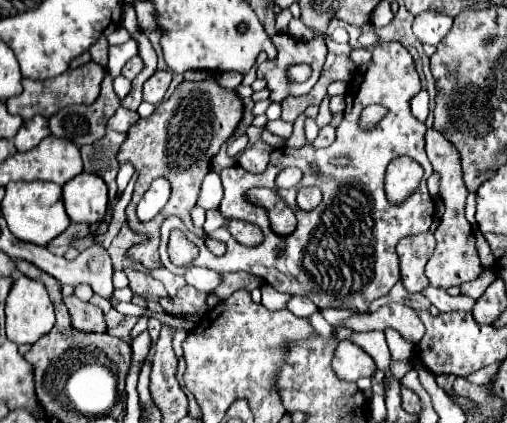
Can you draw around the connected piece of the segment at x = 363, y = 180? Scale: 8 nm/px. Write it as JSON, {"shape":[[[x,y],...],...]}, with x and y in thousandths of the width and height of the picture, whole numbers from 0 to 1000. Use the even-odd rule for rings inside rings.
{"shape":[[[787,99],[740,104],[732,147],[704,161],[704,170],[716,170],[712,199],[704,213],[688,208],[684,217],[680,274],[677,288],[665,298],[665,331],[653,345],[633,355],[609,350],[606,340],[598,350],[570,350],[570,345],[546,350],[538,355],[535,383],[519,411],[495,411],[475,392],[452,392],[436,402],[432,416],[444,449],[436,473],[436,506],[452,520],[464,515],[464,520],[511,530],[519,539],[523,567],[503,586],[487,586],[475,582],[456,558],[456,548],[440,534],[424,544],[424,567],[444,572],[448,596],[436,610],[428,610],[408,591],[396,563],[389,563],[381,548],[361,539],[365,558],[393,586],[393,605],[377,619],[381,629],[412,634],[424,643],[483,638],[519,657],[546,690],[609,704],[613,714],[621,714],[625,728],[669,728],[669,733],[696,733],[696,738],[724,738],[736,709],[759,700],[787,667],[787,610],[779,596],[783,572],[791,563],[842,548],[858,501],[854,473],[838,435],[854,407],[838,369],[834,322],[842,303],[834,288],[815,279],[807,260],[807,236],[830,213],[830,194],[811,128]],[[728,246],[759,251],[763,270],[740,293],[740,303],[716,307],[708,298],[708,279],[712,279],[712,260],[724,255]],[[673,364],[688,369],[692,388],[680,397],[661,397],[649,378]],[[783,369],[819,374],[834,392],[838,411],[819,459],[811,459],[791,482],[771,482],[759,463],[755,421],[759,421],[759,392],[767,388],[767,378]],[[617,388],[633,411],[653,416],[657,426],[629,426],[617,411],[613,397]],[[566,392],[594,397],[602,407],[602,421],[582,444],[550,449],[542,440],[542,421]],[[503,440],[538,444],[582,496],[586,539],[578,553],[570,553],[578,563],[542,553],[531,539],[527,501],[511,501],[507,487],[483,473],[483,454]],[[594,440],[625,440],[637,449],[637,478],[613,501],[594,496],[582,478],[586,449]]]}

